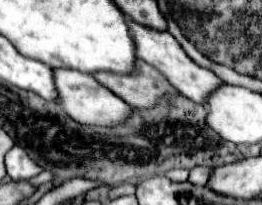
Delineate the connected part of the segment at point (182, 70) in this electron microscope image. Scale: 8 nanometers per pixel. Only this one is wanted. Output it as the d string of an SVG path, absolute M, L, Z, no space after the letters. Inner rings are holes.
M128 19L128 27L132 29L132 39L136 41L136 57L140 61L146 61L148 65L156 67L172 87L176 87L184 97L190 97L192 101L198 101L198 103L204 103L208 93L214 91L222 81L208 69L196 65L180 47L180 43L168 33L168 31L154 31L154 29L148 29L146 25L140 25L136 21L130 21Z

